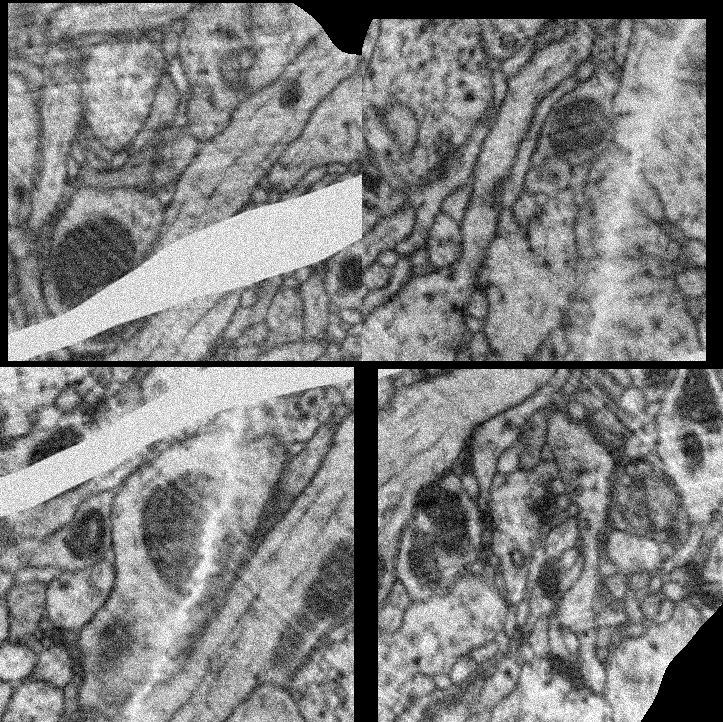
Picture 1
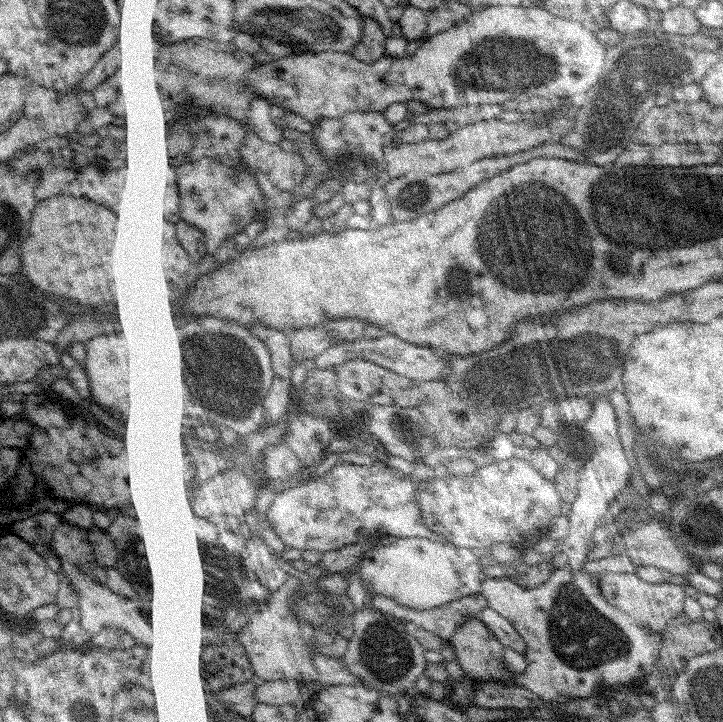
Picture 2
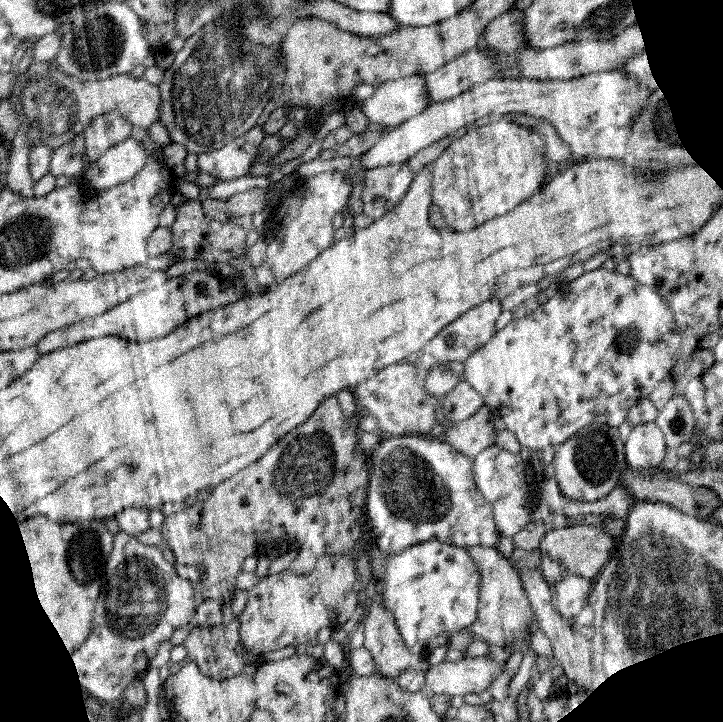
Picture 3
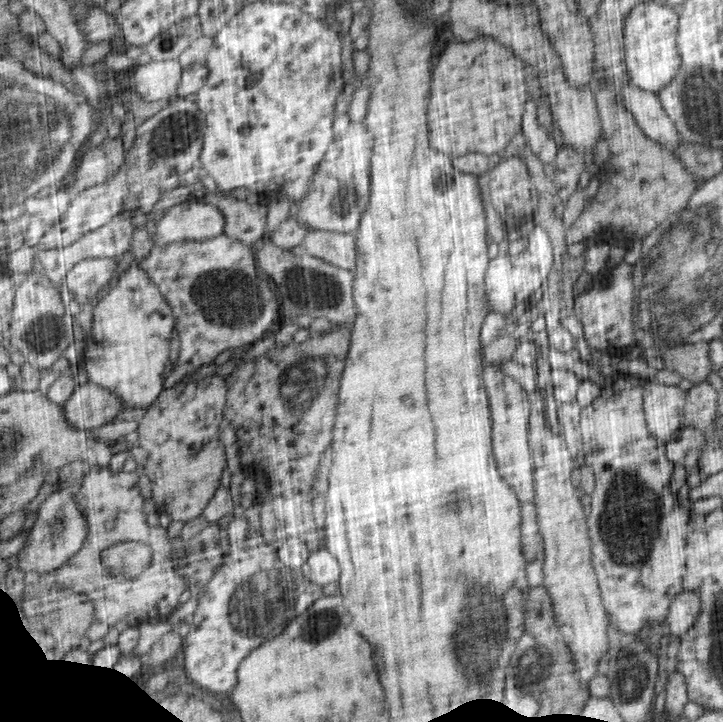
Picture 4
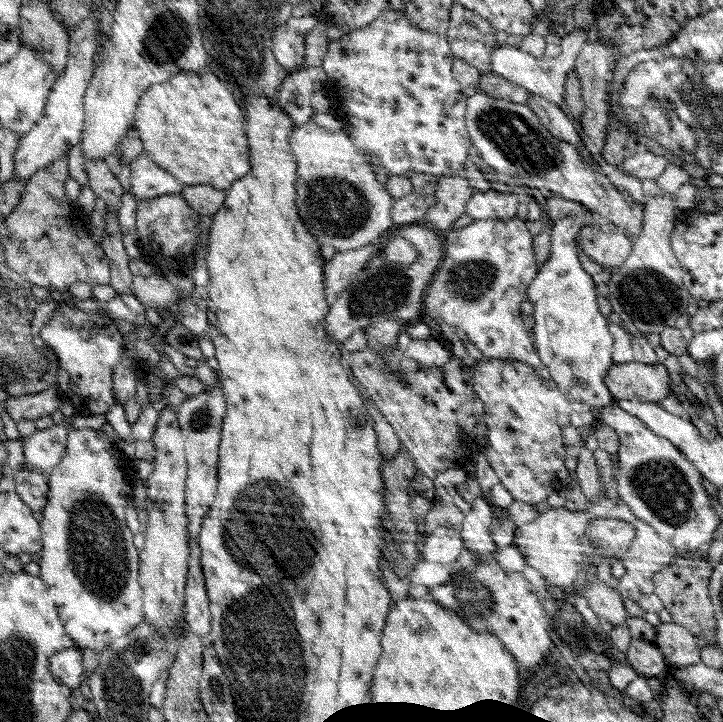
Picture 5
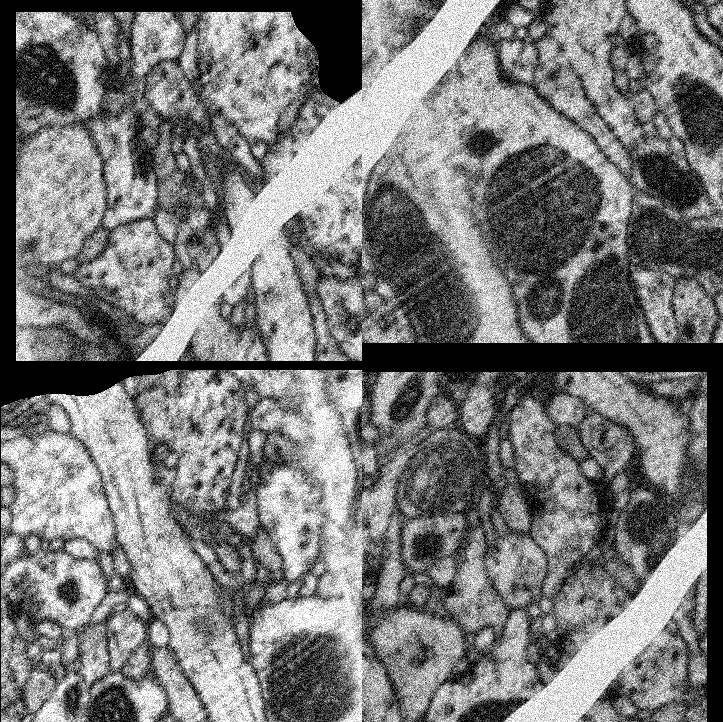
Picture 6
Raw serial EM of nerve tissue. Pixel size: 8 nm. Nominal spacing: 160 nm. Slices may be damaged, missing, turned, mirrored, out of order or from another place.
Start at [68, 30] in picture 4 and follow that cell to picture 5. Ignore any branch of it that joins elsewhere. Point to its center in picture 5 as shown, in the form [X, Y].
[544, 77]

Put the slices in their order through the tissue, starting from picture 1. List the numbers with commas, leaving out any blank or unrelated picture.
1, 6, 2, 5, 4, 3

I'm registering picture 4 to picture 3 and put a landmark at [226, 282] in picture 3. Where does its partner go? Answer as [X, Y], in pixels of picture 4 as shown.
[502, 376]

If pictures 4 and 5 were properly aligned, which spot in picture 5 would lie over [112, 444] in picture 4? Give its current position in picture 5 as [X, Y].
[600, 419]

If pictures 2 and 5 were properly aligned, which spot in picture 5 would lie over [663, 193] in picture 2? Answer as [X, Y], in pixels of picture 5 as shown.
[252, 670]

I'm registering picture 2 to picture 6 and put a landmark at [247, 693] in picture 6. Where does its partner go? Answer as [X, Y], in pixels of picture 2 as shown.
[210, 441]

